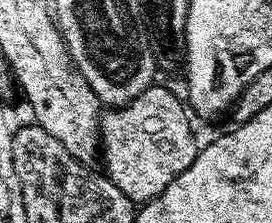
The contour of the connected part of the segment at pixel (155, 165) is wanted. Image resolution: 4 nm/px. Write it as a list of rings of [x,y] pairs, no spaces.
[[[160,85],[151,86],[135,101],[102,114],[100,154],[103,159],[105,155],[103,174],[134,205],[150,203],[175,181],[175,177],[179,177],[179,173],[183,173],[183,169],[191,169],[199,142],[193,136],[188,114],[182,96],[180,99],[175,92]]]

